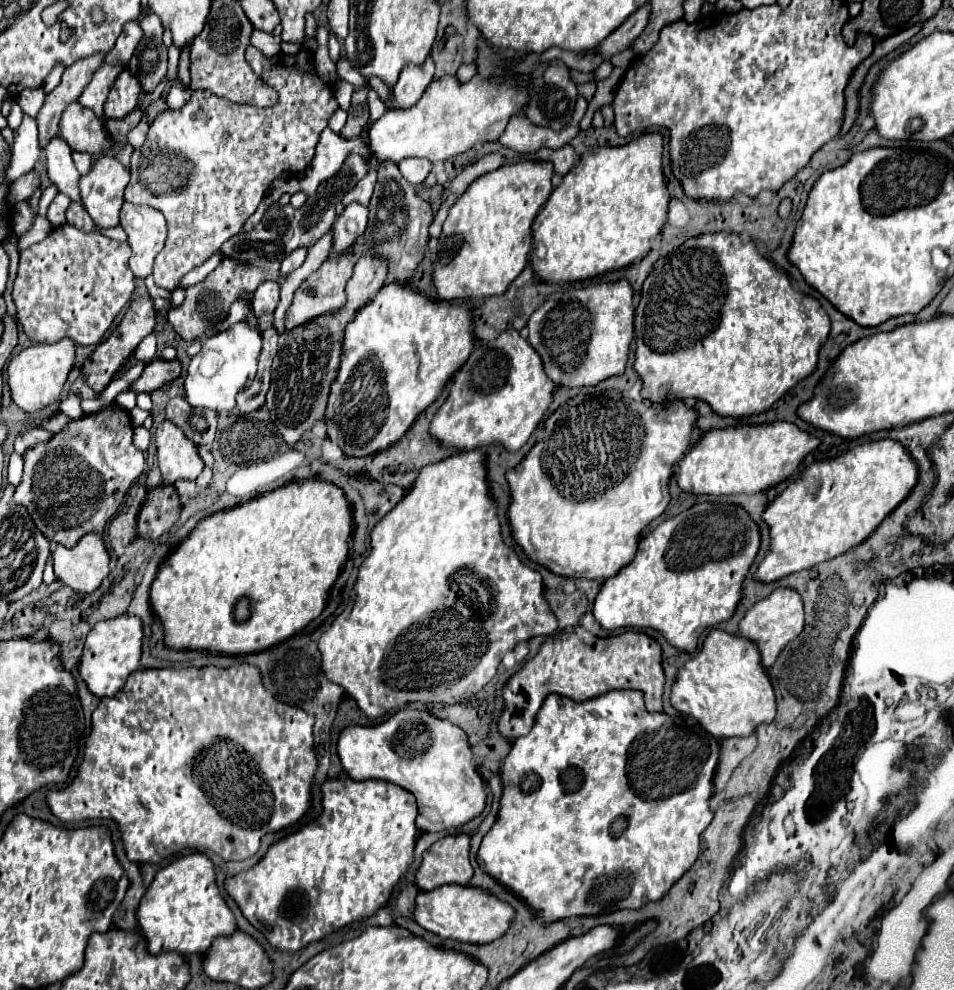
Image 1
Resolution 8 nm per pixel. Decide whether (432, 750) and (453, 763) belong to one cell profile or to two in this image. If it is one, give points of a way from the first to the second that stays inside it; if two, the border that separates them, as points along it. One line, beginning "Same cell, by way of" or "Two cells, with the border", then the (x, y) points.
Same cell, by way of (443, 752)

